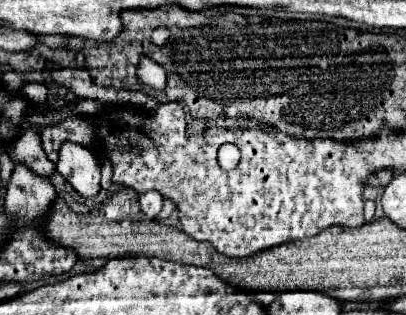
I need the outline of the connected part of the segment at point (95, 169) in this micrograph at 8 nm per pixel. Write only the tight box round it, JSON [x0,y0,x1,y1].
[57,142,101,198]

